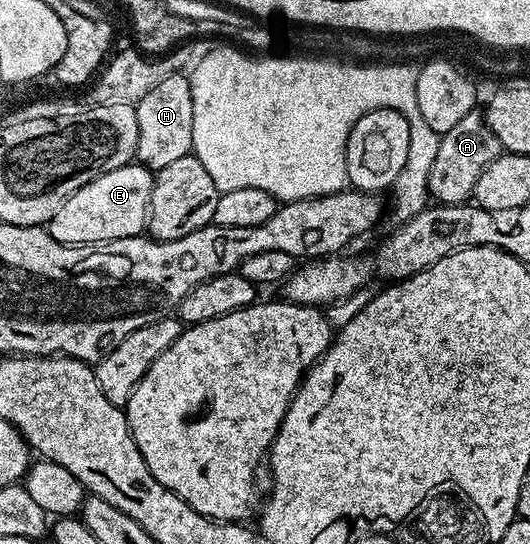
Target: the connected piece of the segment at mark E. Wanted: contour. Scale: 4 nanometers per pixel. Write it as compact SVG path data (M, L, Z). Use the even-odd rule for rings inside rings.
M139 162L127 163L75 190L58 207L47 229L64 246L136 237L146 227L153 186L154 173L149 168Z

